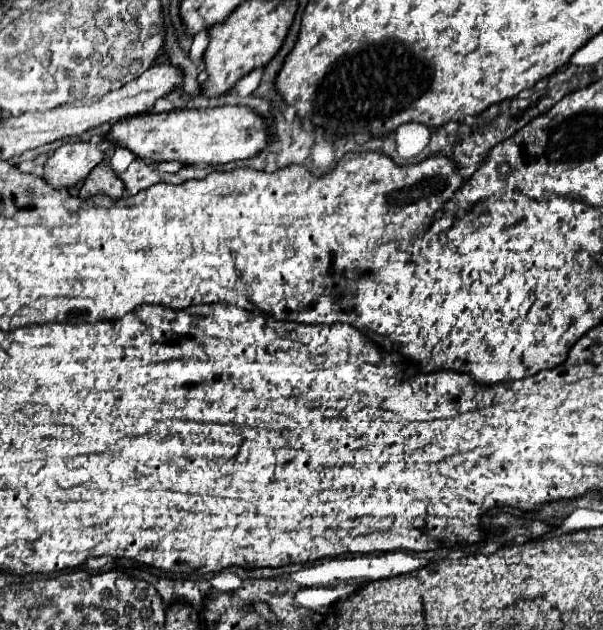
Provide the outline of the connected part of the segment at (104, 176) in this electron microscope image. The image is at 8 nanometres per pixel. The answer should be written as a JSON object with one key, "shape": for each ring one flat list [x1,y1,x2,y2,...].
{"shape":[[104,162,88,174,80,188,80,198,90,198,98,192,106,192,110,198,120,198,124,194,124,182]]}

